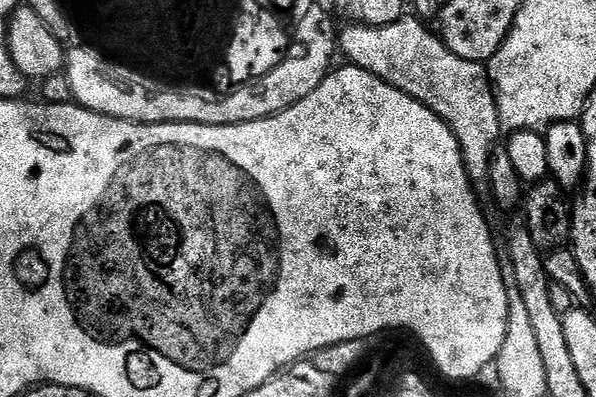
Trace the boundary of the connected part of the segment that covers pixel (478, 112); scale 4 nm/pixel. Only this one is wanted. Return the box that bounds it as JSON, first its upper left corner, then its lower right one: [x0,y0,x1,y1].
[339,17,503,196]

